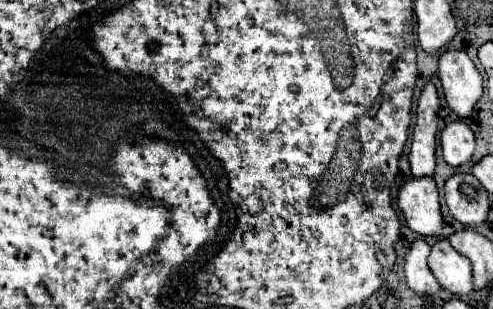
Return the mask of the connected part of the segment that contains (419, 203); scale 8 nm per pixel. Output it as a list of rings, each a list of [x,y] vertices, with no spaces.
[[[431,177],[405,181],[399,189],[397,205],[411,231],[423,237],[441,235],[443,217],[439,209],[439,193]]]

